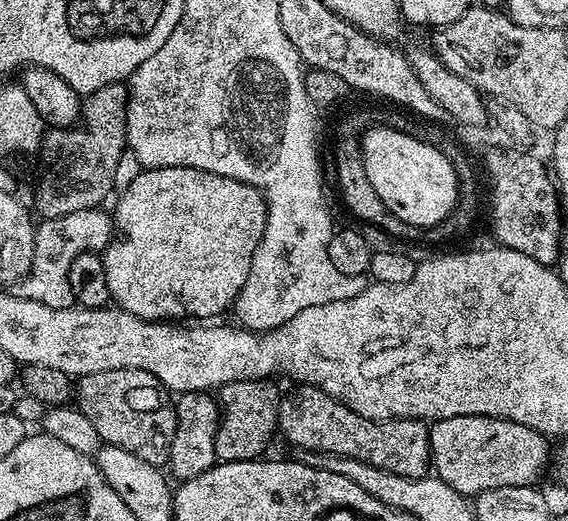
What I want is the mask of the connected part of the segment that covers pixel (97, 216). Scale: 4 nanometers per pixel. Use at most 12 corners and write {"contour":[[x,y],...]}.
{"contour":[[102,206],[35,228],[35,252],[17,293],[72,306],[69,265],[107,250],[115,225]]}

